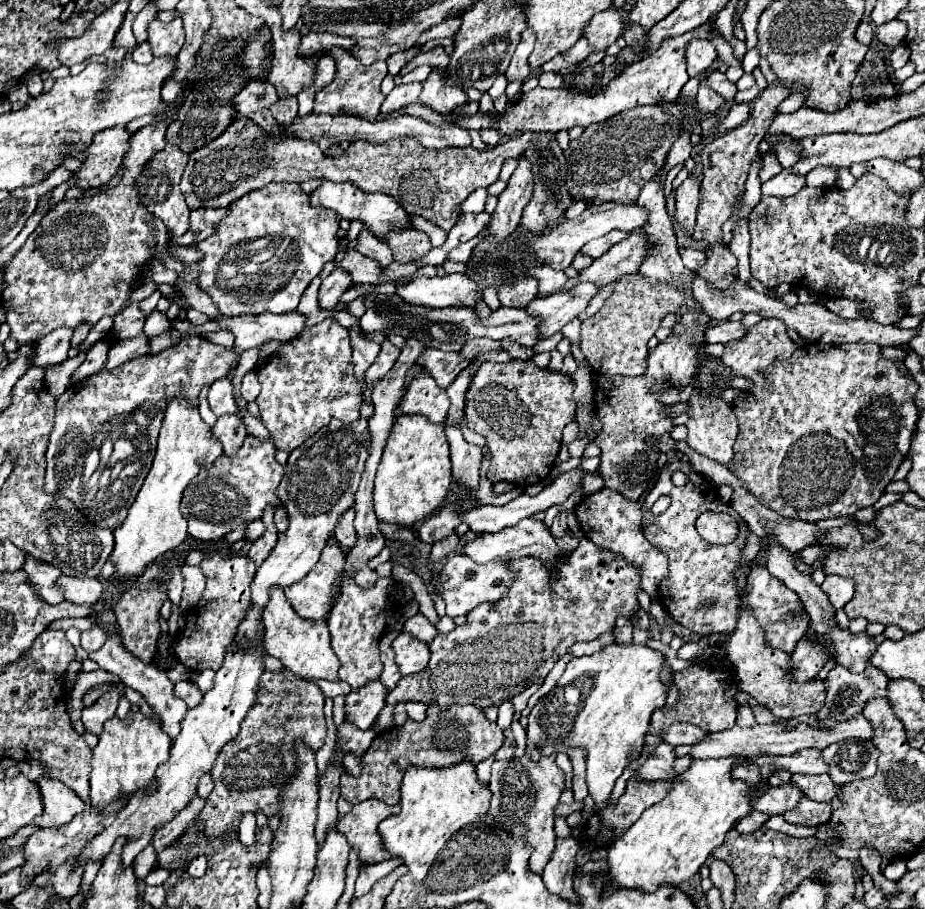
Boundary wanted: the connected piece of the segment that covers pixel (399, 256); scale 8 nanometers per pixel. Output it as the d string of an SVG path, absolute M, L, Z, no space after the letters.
M409 229L409 231L401 231L397 235L389 235L387 245L393 249L395 261L399 261L399 263L419 261L433 247L429 237L423 231L417 231L417 229Z

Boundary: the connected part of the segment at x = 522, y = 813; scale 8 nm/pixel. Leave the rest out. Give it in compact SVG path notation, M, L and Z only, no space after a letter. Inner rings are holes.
M557 753L541 755L539 761L533 761L531 755L521 755L511 761L495 761L489 789L493 793L489 813L513 835L525 837L525 843L533 847L529 867L533 873L541 873L549 855L555 847L555 831L553 831L553 809L559 801L561 791L565 789L565 773L555 765Z

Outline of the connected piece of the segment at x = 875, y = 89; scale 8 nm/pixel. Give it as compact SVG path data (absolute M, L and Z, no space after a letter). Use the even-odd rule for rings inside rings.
M873 41L871 49L865 55L865 61L857 69L857 77L851 85L851 99L865 99L875 101L883 97L899 95L895 89L889 71L887 71L887 51L879 41Z

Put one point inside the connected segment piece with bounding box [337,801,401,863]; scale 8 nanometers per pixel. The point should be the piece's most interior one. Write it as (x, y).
(360, 827)

